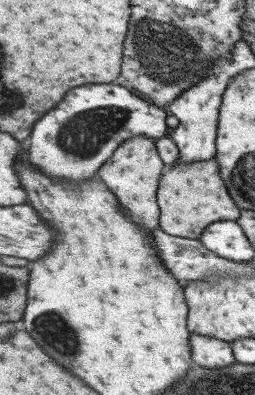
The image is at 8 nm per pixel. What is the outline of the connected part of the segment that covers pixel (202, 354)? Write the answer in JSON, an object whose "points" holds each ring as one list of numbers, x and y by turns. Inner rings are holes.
{"points":[[191,333,189,344,192,360,202,368,219,370,231,367,237,362,229,342]]}

